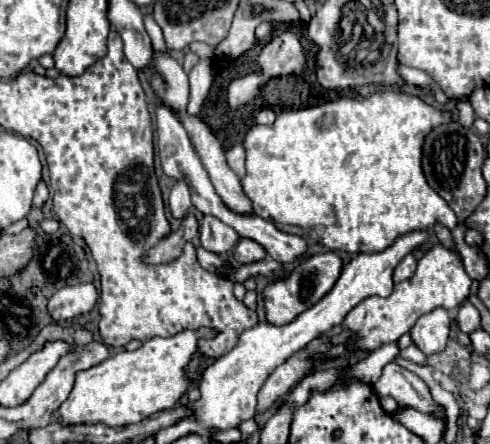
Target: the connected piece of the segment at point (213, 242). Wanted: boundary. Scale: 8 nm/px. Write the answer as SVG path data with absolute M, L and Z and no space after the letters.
M204 216L200 222L200 244L216 254L228 252L238 242L238 232L214 216Z

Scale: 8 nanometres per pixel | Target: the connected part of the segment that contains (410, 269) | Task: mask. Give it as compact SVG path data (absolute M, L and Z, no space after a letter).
M408 254L398 262L392 278L394 278L394 282L402 282L402 280L408 280L414 272L416 272L416 258L412 254Z

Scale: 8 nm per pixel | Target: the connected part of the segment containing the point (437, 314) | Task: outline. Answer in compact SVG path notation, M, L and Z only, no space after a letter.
M436 308L416 320L410 328L412 344L416 344L424 354L438 354L444 350L450 332L450 316L444 308Z

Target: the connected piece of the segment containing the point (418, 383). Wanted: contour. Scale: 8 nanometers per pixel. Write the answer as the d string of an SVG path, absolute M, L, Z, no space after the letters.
M390 362L380 380L374 384L378 396L392 396L400 406L416 408L418 412L428 412L430 416L444 418L444 408L432 400L428 386L410 370Z

